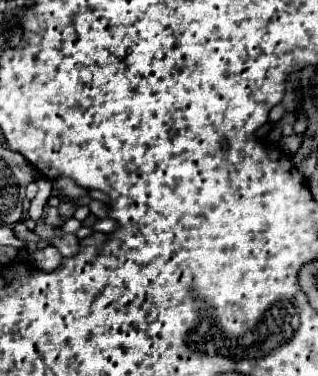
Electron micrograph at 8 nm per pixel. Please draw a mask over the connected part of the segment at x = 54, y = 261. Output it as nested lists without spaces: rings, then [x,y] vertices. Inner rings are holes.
[[[46,245],[42,249],[34,249],[32,251],[32,261],[38,269],[44,269],[44,271],[54,271],[56,267],[60,267],[62,263],[62,255],[58,253],[56,247],[52,245]]]

